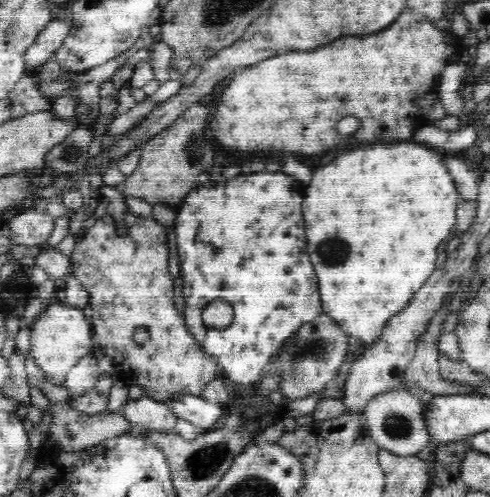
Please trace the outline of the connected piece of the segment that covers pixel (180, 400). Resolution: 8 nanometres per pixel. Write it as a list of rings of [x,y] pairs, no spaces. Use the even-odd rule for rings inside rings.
[[[182,395],[178,397],[171,407],[180,418],[185,418],[194,424],[209,430],[220,418],[224,416],[224,407],[206,400],[202,397]]]

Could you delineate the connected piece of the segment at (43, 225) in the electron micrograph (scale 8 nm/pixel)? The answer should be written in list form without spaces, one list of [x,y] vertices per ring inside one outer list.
[[[43,208],[17,214],[7,222],[12,245],[28,248],[43,247],[49,243],[55,228],[55,218]]]

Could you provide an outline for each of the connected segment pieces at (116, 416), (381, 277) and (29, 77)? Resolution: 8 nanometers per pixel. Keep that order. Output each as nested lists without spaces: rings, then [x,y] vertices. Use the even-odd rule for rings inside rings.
[[[32,358],[26,363],[27,378],[35,384],[39,384],[46,394],[48,399],[48,409],[52,415],[52,422],[49,426],[49,435],[51,444],[57,444],[57,448],[61,450],[82,450],[92,446],[92,444],[99,443],[106,438],[120,436],[125,433],[129,433],[130,428],[134,426],[131,420],[125,417],[125,414],[121,410],[106,410],[102,412],[96,412],[94,414],[88,412],[82,412],[76,410],[71,404],[73,395],[67,390],[65,385],[56,386],[46,382],[44,375],[35,366]]]
[[[390,142],[390,144],[372,144],[364,148],[350,150],[336,160],[332,160],[328,166],[320,168],[314,172],[314,178],[306,190],[304,198],[304,218],[306,218],[306,239],[308,244],[308,253],[310,259],[314,262],[319,284],[320,295],[322,295],[323,312],[328,313],[338,326],[348,335],[355,336],[364,342],[378,340],[384,330],[384,327],[397,315],[400,310],[404,310],[410,300],[414,298],[416,290],[422,288],[436,269],[436,248],[442,244],[442,240],[452,232],[454,228],[454,218],[458,210],[458,188],[456,182],[446,166],[446,156],[444,152],[438,152],[436,148],[428,148],[420,142]]]
[[[28,67],[8,94],[12,117],[51,108],[52,101],[40,92],[37,83],[34,82],[35,70]]]

